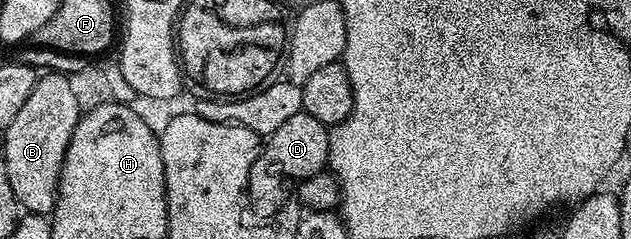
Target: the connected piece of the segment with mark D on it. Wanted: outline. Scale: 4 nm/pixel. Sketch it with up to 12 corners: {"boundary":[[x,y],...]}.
{"boundary":[[299,110],[266,135],[246,203],[274,219],[285,182],[328,169],[329,130]]}

